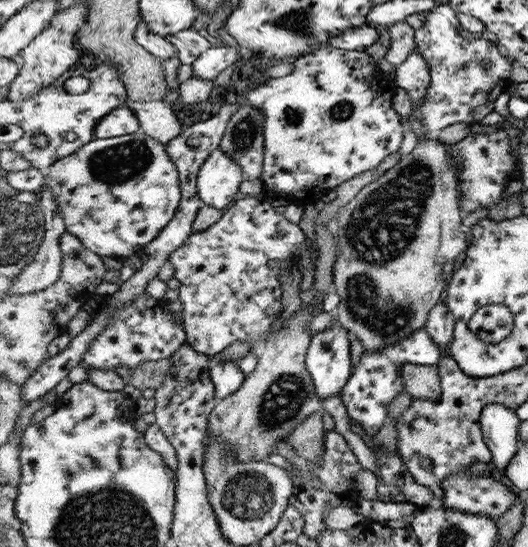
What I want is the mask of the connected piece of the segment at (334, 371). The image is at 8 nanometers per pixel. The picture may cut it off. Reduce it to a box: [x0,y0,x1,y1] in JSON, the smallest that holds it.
[305,325,353,400]

